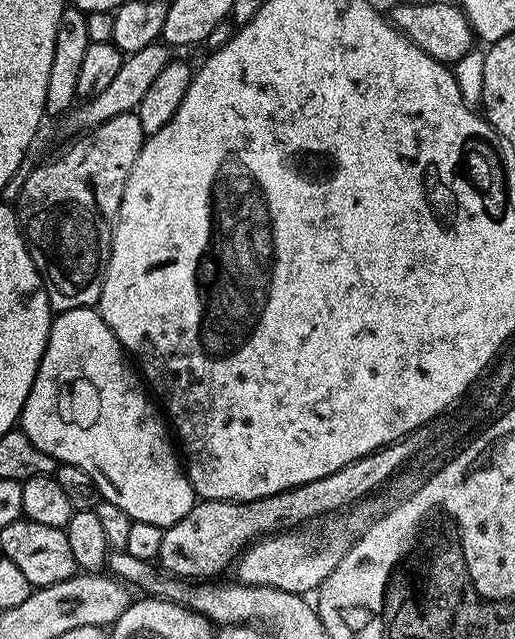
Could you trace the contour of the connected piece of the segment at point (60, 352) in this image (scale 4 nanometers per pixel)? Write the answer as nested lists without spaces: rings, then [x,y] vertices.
[[[79,307],[78,309],[61,311],[53,318],[48,344],[42,353],[42,361],[38,365],[34,385],[30,385],[30,397],[26,397],[26,405],[20,414],[18,427],[19,430],[26,433],[26,437],[30,437],[30,441],[34,441],[34,445],[38,445],[38,449],[42,449],[42,453],[50,453],[50,457],[54,457],[57,464],[69,463],[70,465],[78,465],[78,469],[86,469],[86,473],[90,473],[90,477],[94,477],[94,485],[98,485],[101,500],[110,505],[118,505],[118,509],[122,509],[122,513],[126,513],[134,521],[147,521],[149,525],[166,528],[182,521],[182,517],[186,517],[186,513],[190,513],[190,509],[198,501],[196,490],[190,485],[185,468],[182,466],[181,456],[174,446],[169,424],[166,422],[161,408],[154,402],[149,388],[142,382],[137,368],[130,362],[124,346],[120,344],[118,337],[114,337],[110,325],[106,325],[106,321],[100,316],[96,307]]]

